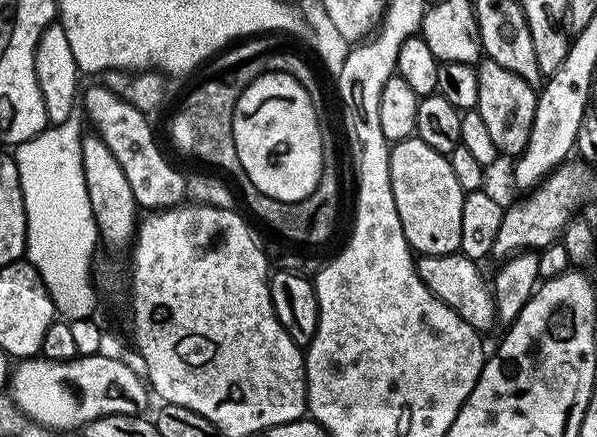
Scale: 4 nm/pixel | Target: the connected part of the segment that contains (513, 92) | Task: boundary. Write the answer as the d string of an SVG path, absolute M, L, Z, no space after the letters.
M485 59L476 68L476 73L478 102L475 111L482 114L482 122L486 122L487 128L490 129L490 138L494 141L497 153L504 155L505 152L509 158L515 158L522 150L526 150L526 142L530 142L530 126L534 126L537 89L518 78L518 74L506 70L506 66L498 66L498 62L493 60Z

